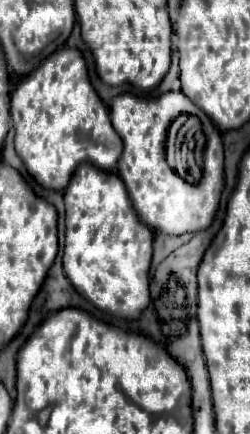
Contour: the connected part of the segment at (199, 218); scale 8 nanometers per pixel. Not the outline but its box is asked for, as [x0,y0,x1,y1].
[111,91,223,235]

